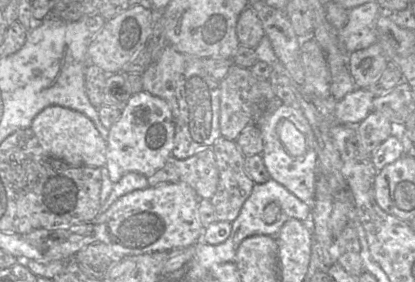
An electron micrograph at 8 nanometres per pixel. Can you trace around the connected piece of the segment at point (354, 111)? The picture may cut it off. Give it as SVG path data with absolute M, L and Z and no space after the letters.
M358 88L336 101L335 121L344 125L356 125L372 111L373 95L365 88Z

